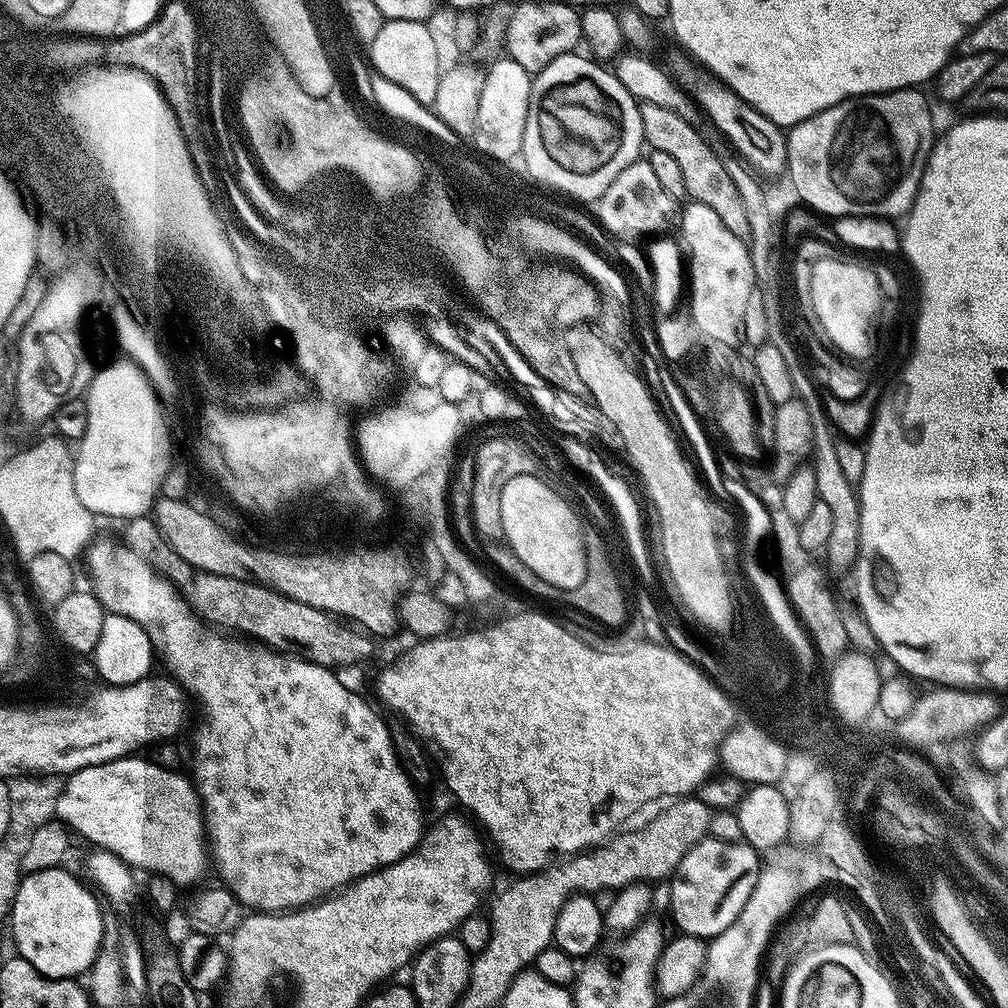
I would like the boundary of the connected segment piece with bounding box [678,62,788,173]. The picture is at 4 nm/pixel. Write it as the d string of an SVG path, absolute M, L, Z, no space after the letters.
M689 62L684 68L684 73L678 76L678 80L684 91L700 108L701 113L712 119L713 126L732 142L737 148L735 151L749 165L752 165L759 173L760 171L780 173L785 171L788 162L788 142L785 129L770 122L770 118L766 118L761 112L754 110L754 106L738 98L738 94L734 94L730 86L723 84L714 73L709 72L703 66Z

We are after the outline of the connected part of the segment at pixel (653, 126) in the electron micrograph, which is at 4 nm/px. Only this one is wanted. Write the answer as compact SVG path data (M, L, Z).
M648 103L640 104L642 114L642 130L644 142L649 149L657 148L666 154L671 154L678 161L678 167L682 169L682 178L686 181L688 196L695 203L702 206L710 206L714 214L718 214L719 220L738 239L748 242L751 238L749 219L746 218L745 207L742 204L742 196L734 186L734 180L726 172L723 166L721 153L716 153L706 141L700 137L700 128L695 124L686 122L678 114L674 114L665 107Z

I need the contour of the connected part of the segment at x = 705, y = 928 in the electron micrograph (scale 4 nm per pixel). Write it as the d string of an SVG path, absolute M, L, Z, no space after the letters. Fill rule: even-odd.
M705 838L682 858L671 877L670 914L686 936L715 938L738 918L762 874L757 849L743 842L722 842Z

